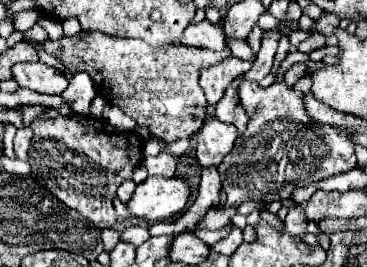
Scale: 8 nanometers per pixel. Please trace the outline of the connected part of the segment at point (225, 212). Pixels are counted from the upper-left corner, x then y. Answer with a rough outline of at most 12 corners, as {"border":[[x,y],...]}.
{"border":[[230,203],[210,209],[198,225],[222,229],[234,215],[236,207]]}

